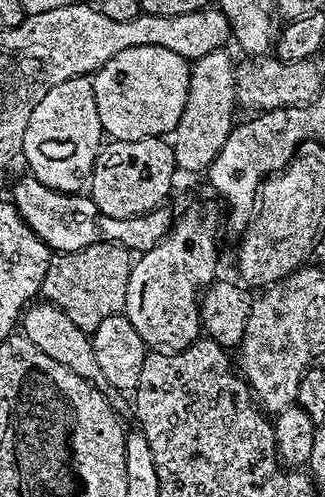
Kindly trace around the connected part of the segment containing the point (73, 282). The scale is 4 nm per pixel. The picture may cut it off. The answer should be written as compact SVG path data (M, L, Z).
M97 243L79 251L51 254L48 273L44 273L41 298L68 313L68 318L80 325L80 329L92 333L100 321L125 308L131 266L131 252L119 243Z

